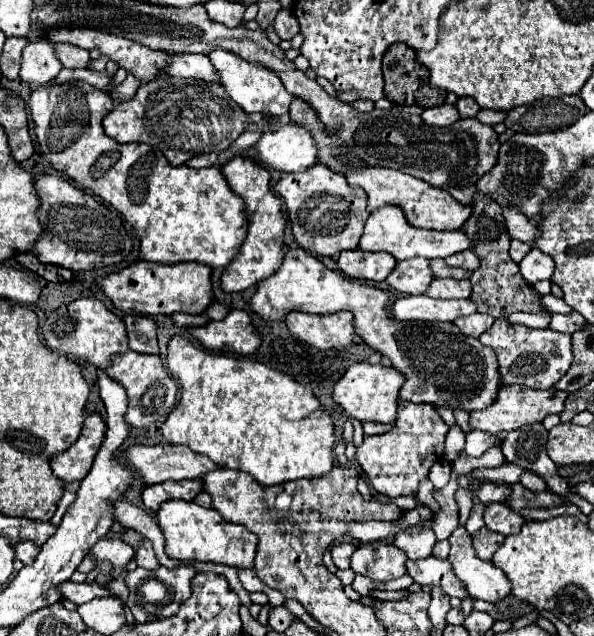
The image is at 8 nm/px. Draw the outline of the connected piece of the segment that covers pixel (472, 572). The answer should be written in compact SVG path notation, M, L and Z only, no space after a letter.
M457 527L451 533L449 543L449 563L453 565L455 575L463 581L473 599L499 603L503 597L511 593L511 583L505 577L505 573L499 571L493 563L481 561L475 555L471 535L465 527Z

